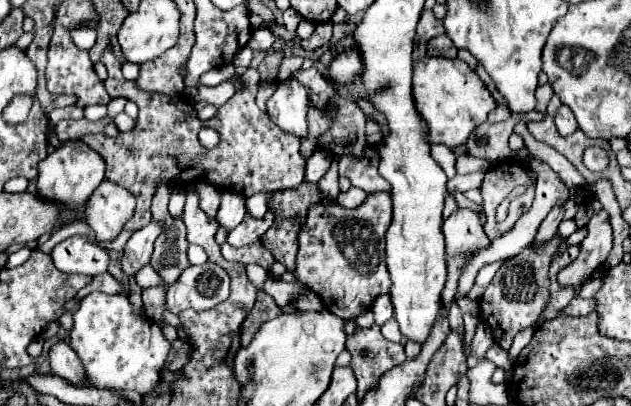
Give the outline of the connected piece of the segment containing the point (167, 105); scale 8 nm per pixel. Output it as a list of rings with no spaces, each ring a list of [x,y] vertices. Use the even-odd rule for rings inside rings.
[[[106,49],[102,63],[108,69],[108,79],[104,81],[110,97],[126,97],[134,101],[140,109],[135,127],[128,133],[120,132],[115,138],[105,135],[86,135],[81,139],[106,163],[106,177],[122,185],[136,197],[134,215],[126,221],[126,231],[138,231],[150,223],[150,205],[158,183],[180,185],[184,175],[186,183],[206,179],[208,183],[234,191],[240,195],[268,193],[288,187],[298,187],[304,181],[306,159],[300,155],[300,141],[292,133],[284,133],[274,125],[266,111],[260,111],[254,103],[260,73],[248,67],[242,75],[242,89],[236,91],[208,121],[200,121],[196,109],[186,99],[186,95],[164,95],[156,91],[144,91],[134,81],[124,79],[120,61]],[[200,127],[214,127],[220,131],[222,141],[216,149],[204,149],[198,141]]]

